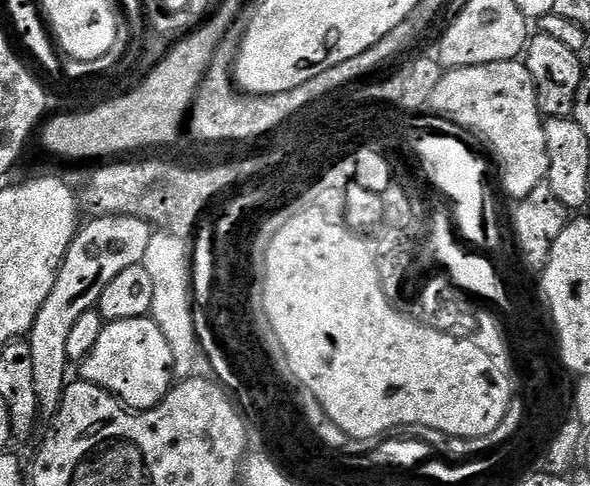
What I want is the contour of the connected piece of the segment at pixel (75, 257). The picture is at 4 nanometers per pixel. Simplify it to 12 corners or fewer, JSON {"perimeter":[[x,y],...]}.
{"perimeter":[[85,224],[27,340],[42,418],[70,380],[67,338],[115,275],[142,264],[152,224]]}

